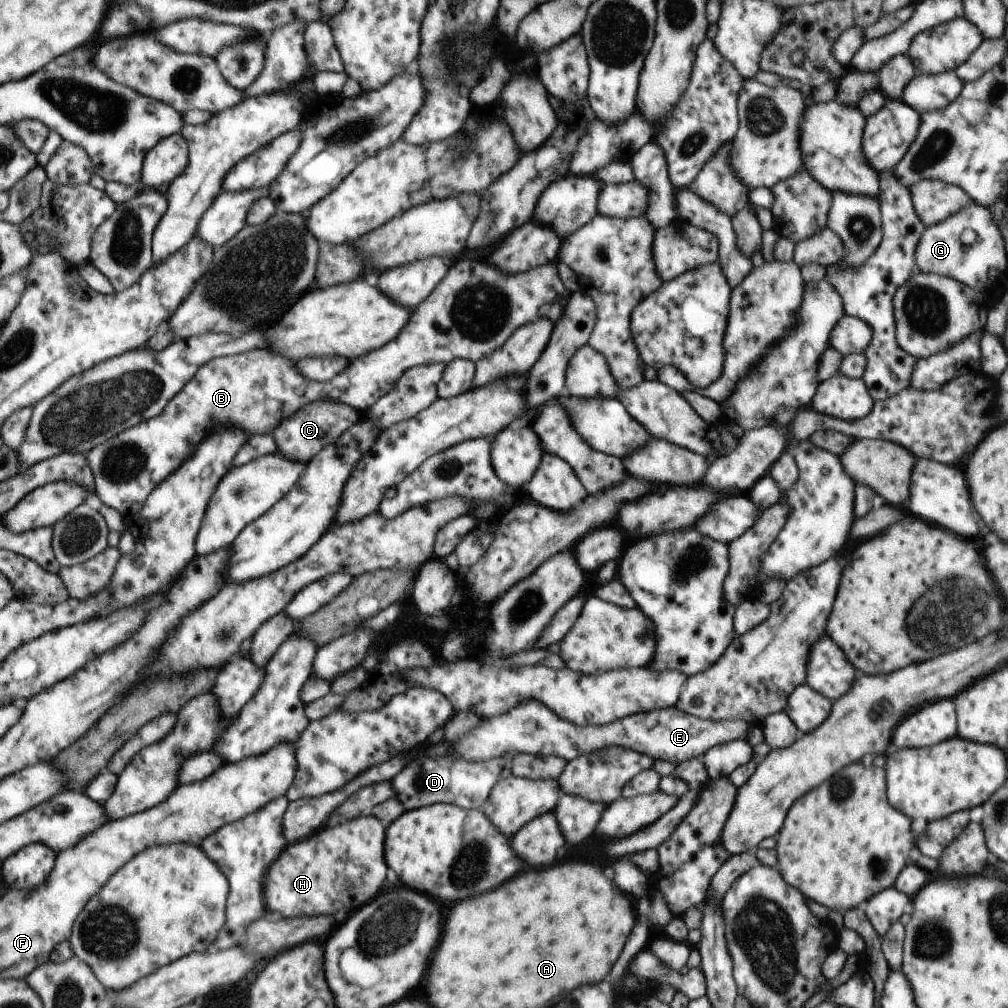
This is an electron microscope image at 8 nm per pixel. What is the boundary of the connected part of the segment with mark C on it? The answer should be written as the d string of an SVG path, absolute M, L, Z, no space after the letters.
M315 401L302 406L293 416L285 417L271 433L278 446L278 453L287 458L308 464L312 456L316 456L326 444L334 442L346 428L357 424L360 413L352 406L333 401Z

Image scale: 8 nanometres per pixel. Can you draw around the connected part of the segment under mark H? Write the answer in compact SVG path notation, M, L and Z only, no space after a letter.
M373 815L344 820L302 842L288 846L270 866L265 877L264 899L268 911L279 912L283 918L298 916L334 916L340 910L354 910L372 900L380 886L387 882L385 862L385 827Z

